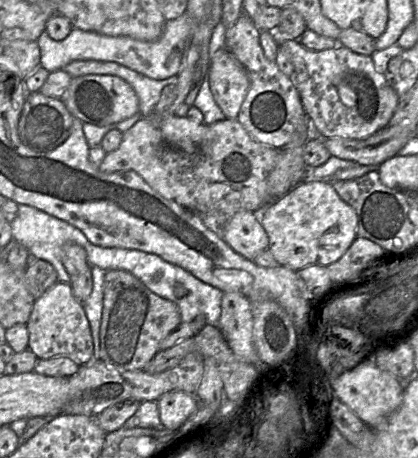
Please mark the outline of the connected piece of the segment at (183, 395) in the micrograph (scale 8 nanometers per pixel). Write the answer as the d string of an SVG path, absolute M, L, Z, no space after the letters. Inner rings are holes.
M181 390L164 393L157 403L163 427L171 430L180 428L198 408L196 393Z

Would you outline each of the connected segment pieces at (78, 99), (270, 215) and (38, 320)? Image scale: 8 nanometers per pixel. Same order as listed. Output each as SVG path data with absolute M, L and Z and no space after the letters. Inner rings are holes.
M94 74L72 78L61 99L75 118L97 126L118 123L132 117L140 110L138 97L132 86L113 75Z
M308 178L281 198L270 203L259 215L261 224L269 238L268 249L280 266L294 271L309 265L328 265L336 262L348 250L357 235L357 214L343 201L333 188L331 181Z
M58 281L35 300L26 327L29 336L28 349L38 359L64 356L79 366L86 365L95 359L89 321L85 315L83 303L74 297L70 283Z

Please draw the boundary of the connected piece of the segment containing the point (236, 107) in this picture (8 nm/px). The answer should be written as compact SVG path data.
M226 48L219 49L210 59L209 84L226 119L237 119L250 81L244 66Z

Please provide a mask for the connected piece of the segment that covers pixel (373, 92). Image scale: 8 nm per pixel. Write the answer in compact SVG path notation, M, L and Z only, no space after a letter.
M280 38L279 47L289 53L301 103L311 127L321 138L365 139L388 124L400 97L375 70L371 56L357 54L341 44L333 49L313 51L290 38Z

